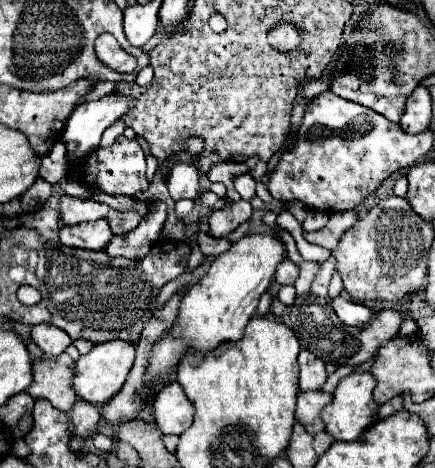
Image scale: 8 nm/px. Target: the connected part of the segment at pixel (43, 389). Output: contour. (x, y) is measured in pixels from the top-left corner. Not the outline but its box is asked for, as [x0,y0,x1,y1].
[27,354,77,412]

